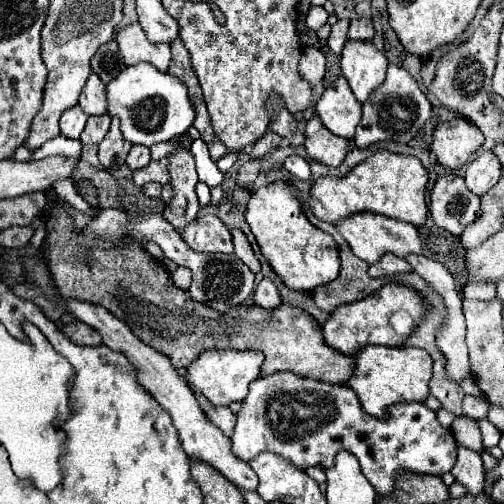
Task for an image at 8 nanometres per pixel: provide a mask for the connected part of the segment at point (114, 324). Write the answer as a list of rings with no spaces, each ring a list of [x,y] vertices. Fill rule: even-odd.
[[[67,299],[63,303],[67,303],[67,313],[73,313],[79,321],[83,321],[89,327],[95,327],[99,331],[99,335],[103,339],[103,345],[107,345],[113,351],[123,351],[127,355],[127,359],[137,367],[137,379],[139,379],[139,383],[163,405],[165,411],[171,413],[173,425],[175,425],[177,435],[179,435],[179,441],[181,441],[181,447],[183,447],[183,451],[189,457],[211,465],[213,469],[217,469],[225,479],[229,479],[239,489],[255,491],[255,487],[259,483],[255,471],[249,467],[249,463],[245,463],[245,461],[241,461],[241,459],[237,459],[233,455],[233,451],[231,451],[231,439],[225,437],[205,417],[205,413],[201,411],[201,407],[199,407],[199,403],[195,399],[195,393],[187,387],[183,375],[169,363],[167,355],[163,355],[157,349],[145,345],[141,339],[135,339],[135,335],[131,333],[131,329],[123,321],[115,319],[115,315],[107,313],[103,307],[95,307],[91,303],[79,303],[75,299]]]

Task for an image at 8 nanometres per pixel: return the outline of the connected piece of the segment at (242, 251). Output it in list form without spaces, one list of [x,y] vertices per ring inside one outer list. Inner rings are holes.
[[[233,229],[231,233],[233,233],[233,243],[235,243],[235,255],[237,255],[253,273],[259,273],[259,271],[261,271],[261,263],[259,263],[259,259],[255,257],[255,253],[253,253],[247,237],[243,235],[243,231]]]

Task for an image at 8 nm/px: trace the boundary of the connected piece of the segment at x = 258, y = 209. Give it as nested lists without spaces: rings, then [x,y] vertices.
[[[275,181],[267,187],[251,191],[251,199],[245,209],[245,221],[253,231],[263,257],[289,289],[313,291],[315,287],[325,285],[339,275],[341,261],[333,237],[307,221],[297,191],[291,183]]]

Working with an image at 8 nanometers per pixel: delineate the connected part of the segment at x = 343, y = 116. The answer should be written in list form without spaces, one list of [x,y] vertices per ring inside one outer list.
[[[339,77],[331,87],[325,89],[315,105],[315,115],[331,133],[353,139],[355,127],[361,121],[361,105],[351,93],[347,79]]]

